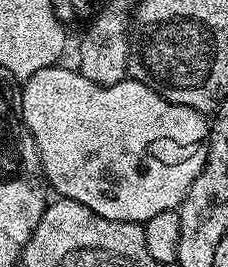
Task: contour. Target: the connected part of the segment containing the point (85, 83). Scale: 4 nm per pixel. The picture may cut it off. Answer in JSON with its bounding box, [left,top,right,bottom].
[20,64,210,223]

